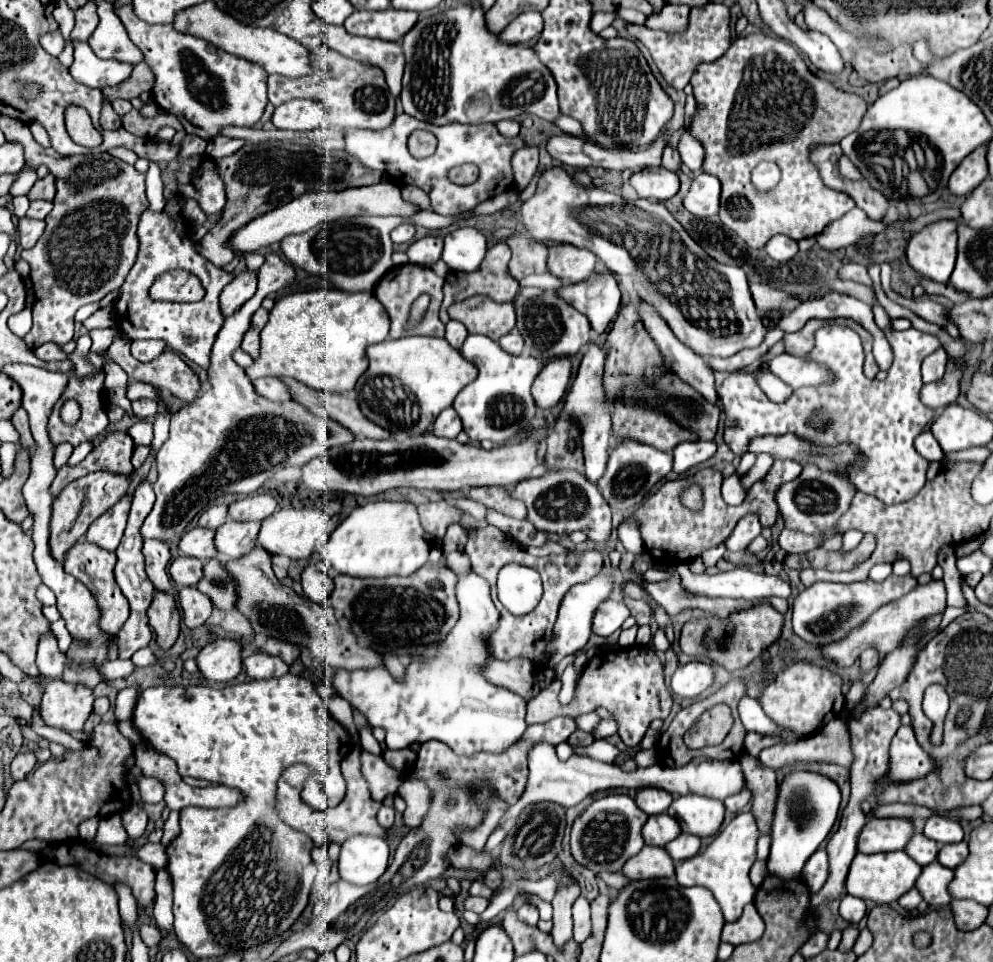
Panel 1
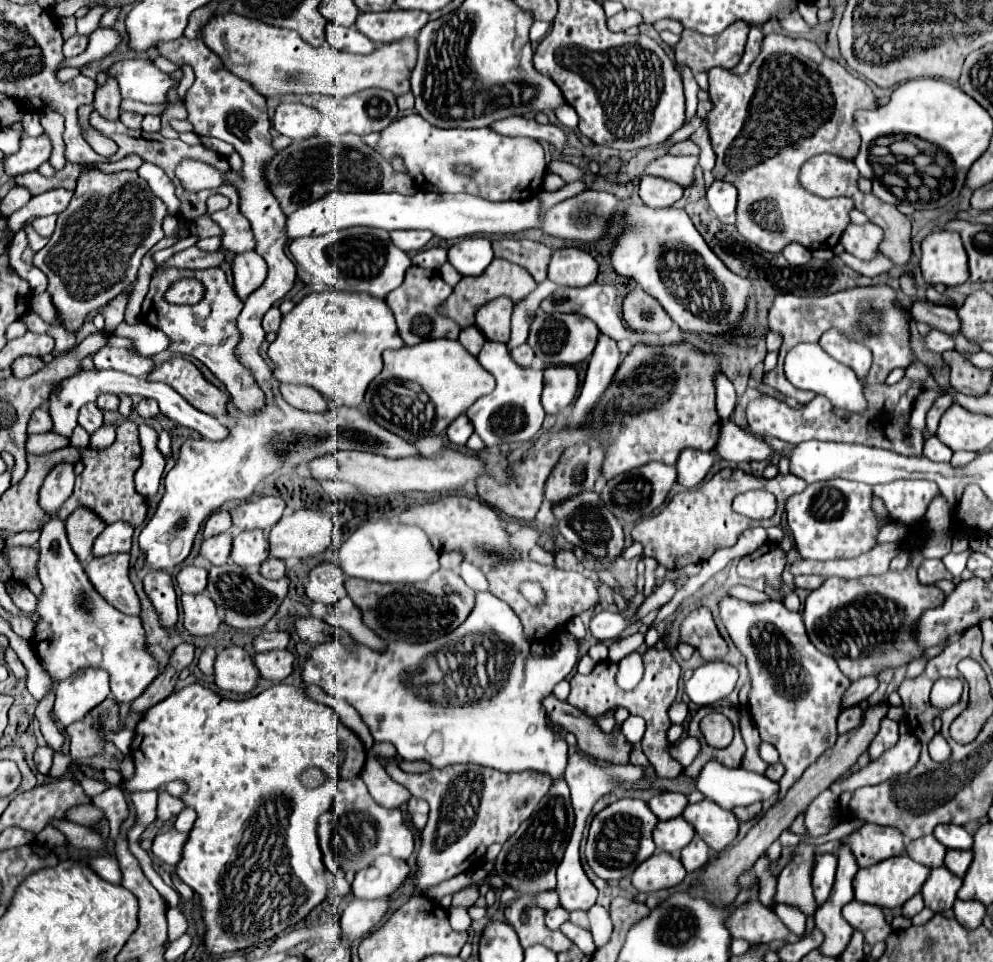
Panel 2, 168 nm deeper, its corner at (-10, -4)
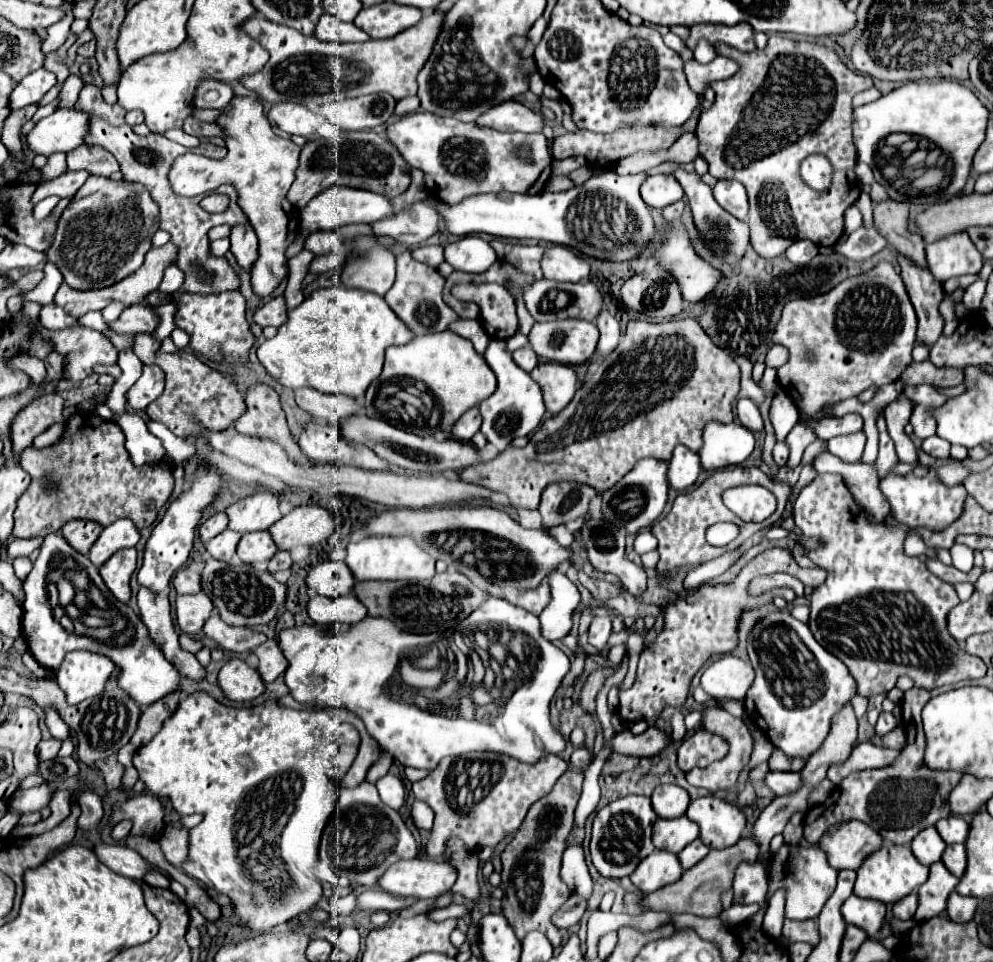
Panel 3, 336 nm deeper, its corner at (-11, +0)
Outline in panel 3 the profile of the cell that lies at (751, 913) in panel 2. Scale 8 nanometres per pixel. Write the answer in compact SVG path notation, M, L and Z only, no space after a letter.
M784 920L784 938L794 944L794 942L808 942L812 946L818 944L820 934L818 934L818 924L816 920Z

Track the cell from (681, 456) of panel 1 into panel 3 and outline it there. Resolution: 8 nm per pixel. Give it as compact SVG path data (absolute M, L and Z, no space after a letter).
M676 446L668 464L668 484L674 490L688 490L700 474L700 458L684 446Z

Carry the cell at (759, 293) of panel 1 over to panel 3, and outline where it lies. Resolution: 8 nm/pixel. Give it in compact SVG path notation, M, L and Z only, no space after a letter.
M878 262L872 270L844 280L840 286L832 288L826 294L814 297L796 297L786 302L782 310L782 318L774 332L774 344L782 344L790 350L790 360L778 368L778 382L782 390L794 398L800 410L800 422L792 428L786 442L790 446L788 468L796 468L802 460L802 452L808 444L812 444L818 436L812 428L808 428L806 420L822 420L828 416L824 412L826 406L834 406L846 398L858 396L866 388L884 386L900 378L904 368L912 362L912 348L916 340L916 312L904 288L900 274L894 270L890 262Z

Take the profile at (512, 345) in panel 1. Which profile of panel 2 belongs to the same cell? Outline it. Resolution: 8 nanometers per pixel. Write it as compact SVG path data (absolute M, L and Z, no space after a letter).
M525 342L525 344L517 346L517 348L513 348L513 350L511 350L511 356L513 356L513 360L515 360L517 364L521 364L521 366L531 366L533 350L531 350L531 346Z

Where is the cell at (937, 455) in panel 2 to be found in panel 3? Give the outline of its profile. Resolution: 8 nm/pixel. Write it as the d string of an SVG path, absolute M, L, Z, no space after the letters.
M930 436L928 440L922 442L920 446L926 454L930 456L936 456L936 458L948 458L950 456L950 442L938 438L938 436Z

